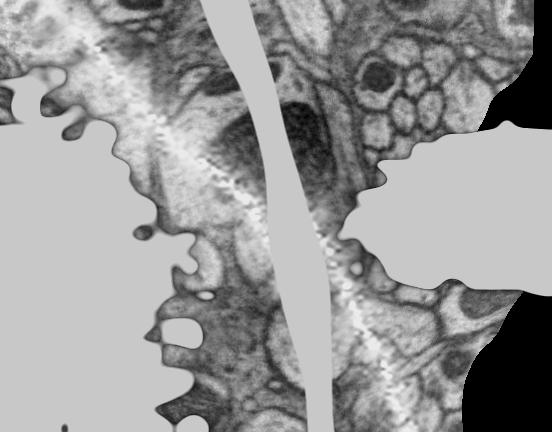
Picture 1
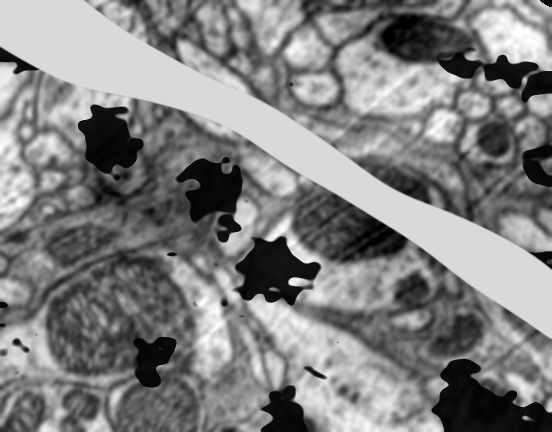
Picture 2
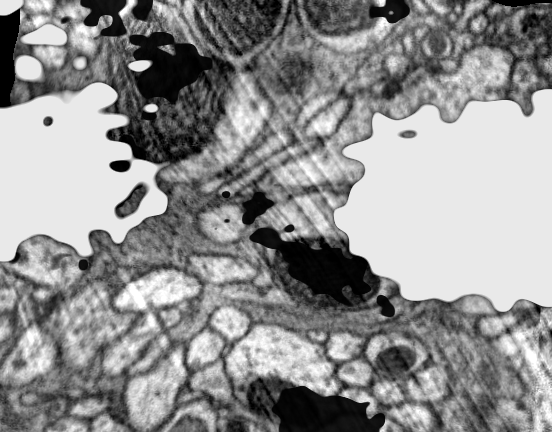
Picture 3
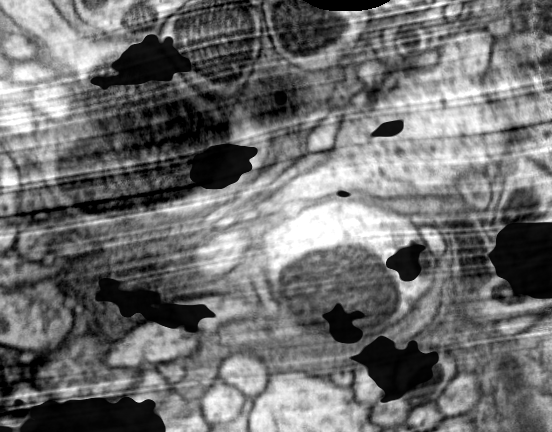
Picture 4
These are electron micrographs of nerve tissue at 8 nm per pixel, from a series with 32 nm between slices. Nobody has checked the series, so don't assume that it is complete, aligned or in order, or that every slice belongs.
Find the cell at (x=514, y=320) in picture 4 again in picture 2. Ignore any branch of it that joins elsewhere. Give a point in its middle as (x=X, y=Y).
(x=547, y=217)

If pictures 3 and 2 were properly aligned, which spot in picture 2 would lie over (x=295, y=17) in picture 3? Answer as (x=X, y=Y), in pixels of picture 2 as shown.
(x=208, y=430)

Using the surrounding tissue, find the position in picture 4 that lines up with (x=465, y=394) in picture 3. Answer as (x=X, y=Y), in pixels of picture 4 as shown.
(x=491, y=392)

